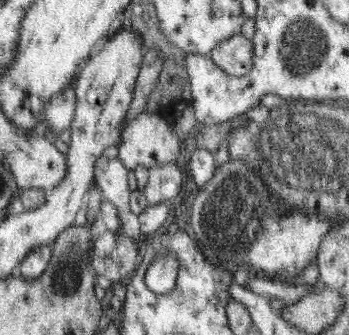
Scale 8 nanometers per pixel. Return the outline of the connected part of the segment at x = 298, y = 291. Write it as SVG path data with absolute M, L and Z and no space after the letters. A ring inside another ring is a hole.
M252 273L252 277L247 282L248 290L267 299L276 298L285 303L298 302L302 297L314 292L314 290L322 290L323 288L325 286L321 281L321 277L318 278L316 284L287 284L282 280L259 279Z

